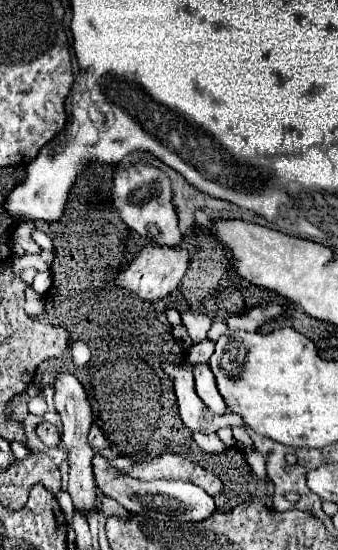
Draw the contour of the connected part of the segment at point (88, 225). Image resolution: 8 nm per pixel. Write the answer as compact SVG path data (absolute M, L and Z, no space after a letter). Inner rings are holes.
M89 166L71 188L59 222L37 224L41 232L51 236L55 248L55 260L51 264L53 284L43 296L45 312L37 320L65 328L71 338L83 340L91 348L91 360L87 366L77 368L77 380L87 392L93 422L101 428L115 454L131 460L149 460L161 452L177 452L221 478L223 490L215 496L217 510L229 512L247 498L263 500L265 506L273 510L273 484L255 476L237 448L227 448L221 454L209 454L195 444L193 432L189 432L179 418L175 390L167 372L159 366L159 362L153 364L145 352L135 348L133 338L123 338L123 290L109 286L103 292L97 292L105 276L123 268L125 256L127 262L131 262L139 248L147 242L121 222L111 202L113 172L113 166ZM93 190L95 194L103 194L101 204L83 204L89 200L87 194L93 194ZM73 218L77 218L77 224Z

